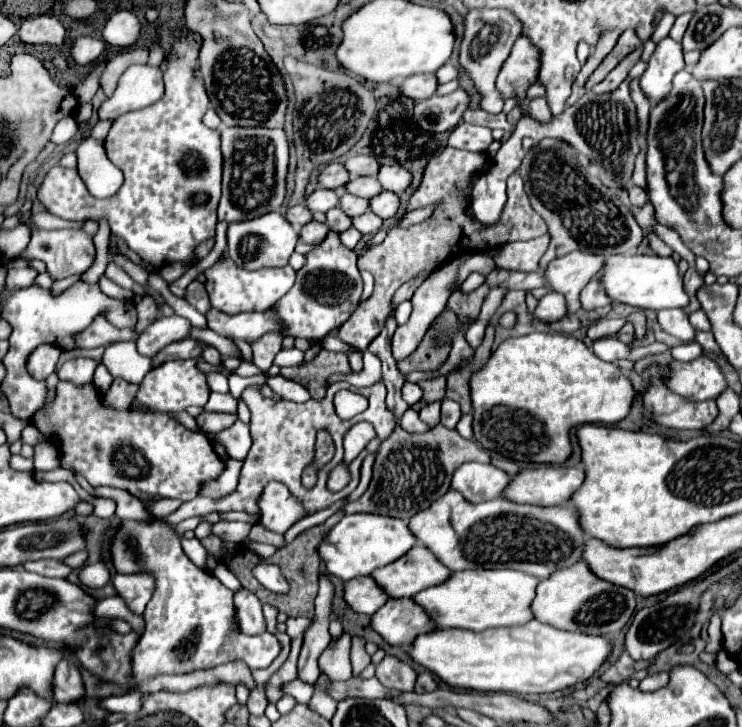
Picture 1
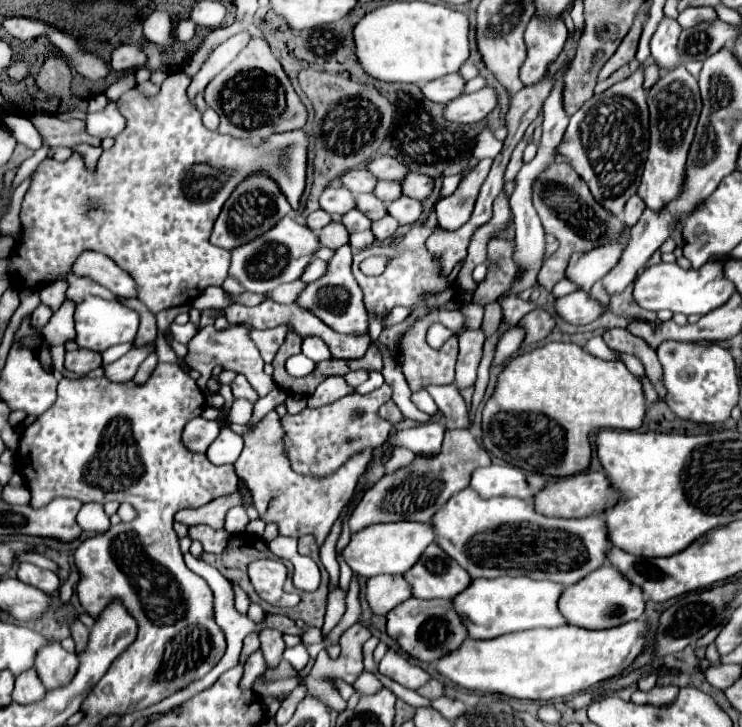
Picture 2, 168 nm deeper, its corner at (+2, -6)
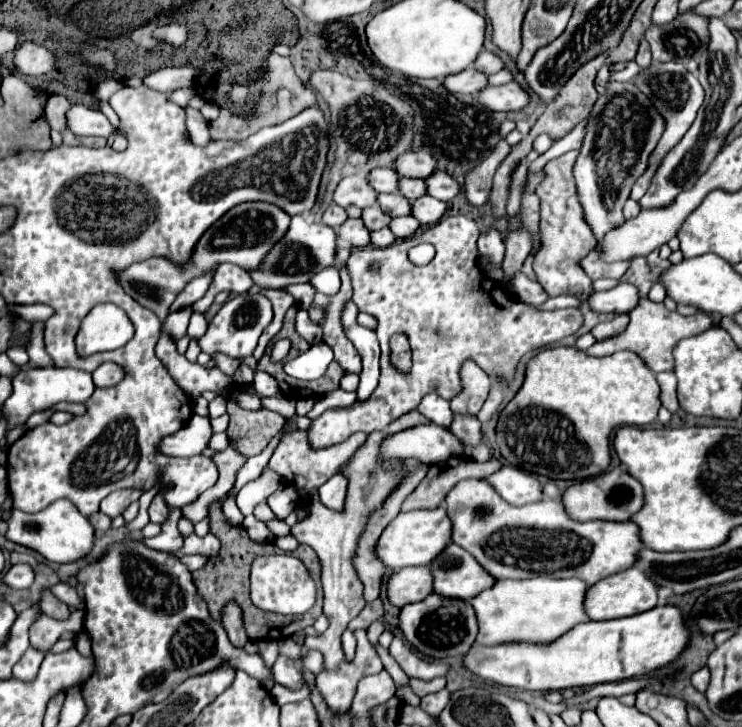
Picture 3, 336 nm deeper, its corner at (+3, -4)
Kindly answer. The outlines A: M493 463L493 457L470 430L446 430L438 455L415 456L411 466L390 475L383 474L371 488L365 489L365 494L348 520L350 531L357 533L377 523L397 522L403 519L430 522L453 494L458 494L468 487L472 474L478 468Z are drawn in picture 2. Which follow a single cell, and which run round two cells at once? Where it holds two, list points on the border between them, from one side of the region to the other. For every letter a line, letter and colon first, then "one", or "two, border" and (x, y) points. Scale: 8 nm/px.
A: one

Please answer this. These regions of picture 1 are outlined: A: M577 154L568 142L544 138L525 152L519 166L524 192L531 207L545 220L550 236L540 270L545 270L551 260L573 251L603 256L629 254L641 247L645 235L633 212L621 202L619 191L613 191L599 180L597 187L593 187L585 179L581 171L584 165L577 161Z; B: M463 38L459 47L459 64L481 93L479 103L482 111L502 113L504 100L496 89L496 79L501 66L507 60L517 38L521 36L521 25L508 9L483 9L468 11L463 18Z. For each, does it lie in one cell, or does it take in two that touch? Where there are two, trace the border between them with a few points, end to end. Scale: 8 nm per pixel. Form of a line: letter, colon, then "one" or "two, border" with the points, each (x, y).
A: one
B: one

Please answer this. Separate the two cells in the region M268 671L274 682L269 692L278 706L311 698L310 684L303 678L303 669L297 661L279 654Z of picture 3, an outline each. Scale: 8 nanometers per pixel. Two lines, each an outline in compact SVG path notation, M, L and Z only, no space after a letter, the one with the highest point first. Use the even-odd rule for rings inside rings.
M281 654L274 664L268 668L270 677L274 683L285 685L290 689L301 687L303 678L303 669L298 666L297 661L287 658Z
M305 679L302 680L301 687L298 689L290 689L285 685L274 683L269 692L278 706L287 703L299 703L299 701L308 700L308 698L311 698L310 684L308 684Z

